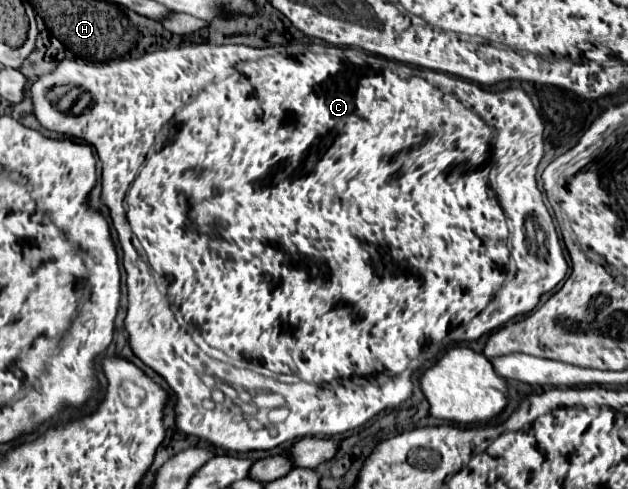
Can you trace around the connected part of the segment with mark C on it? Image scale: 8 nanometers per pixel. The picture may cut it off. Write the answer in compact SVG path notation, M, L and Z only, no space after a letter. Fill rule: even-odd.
M201 43L179 49L161 49L145 53L139 59L121 59L101 65L63 61L53 73L43 75L29 87L29 99L33 101L39 123L47 131L95 147L103 163L101 203L109 207L109 217L125 253L123 265L129 293L125 327L129 331L129 345L133 353L157 371L175 391L177 427L187 435L195 435L227 451L267 451L303 437L339 435L363 427L381 411L403 407L413 395L411 376L426 361L441 355L451 343L477 341L517 317L527 317L539 305L541 297L551 293L567 273L567 261L553 229L553 219L543 205L536 183L537 168L543 157L545 125L523 89L509 87L491 91L453 75L401 65L399 61L389 61L351 47L291 43L253 49L247 45ZM61 85L75 85L91 93L93 105L83 109L81 115L63 113L49 99L49 91ZM491 157L494 157L497 169L493 187L489 171L481 169L481 165L487 167L491 163ZM133 235L141 241L149 265L145 265L135 249L131 241ZM535 241L537 253L525 253ZM149 267L167 279L165 293L163 287L157 287L155 273L149 273ZM219 403L231 415L215 411ZM271 409L285 409L285 417L275 423L267 421L267 411ZM246 410L255 410L252 425L259 425L259 431L251 431L247 425L231 421L231 416L242 421Z

